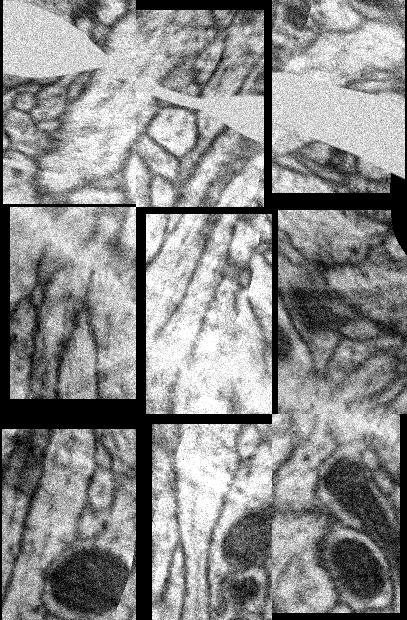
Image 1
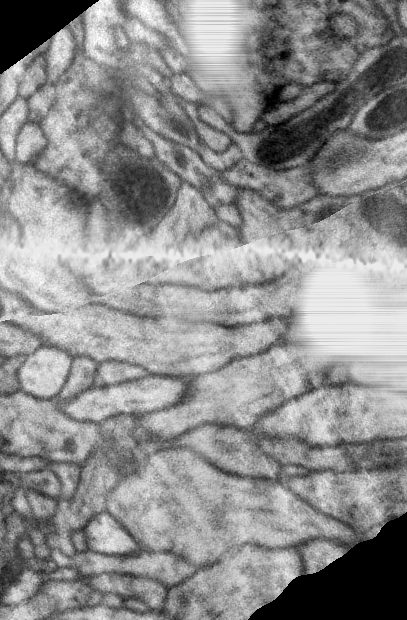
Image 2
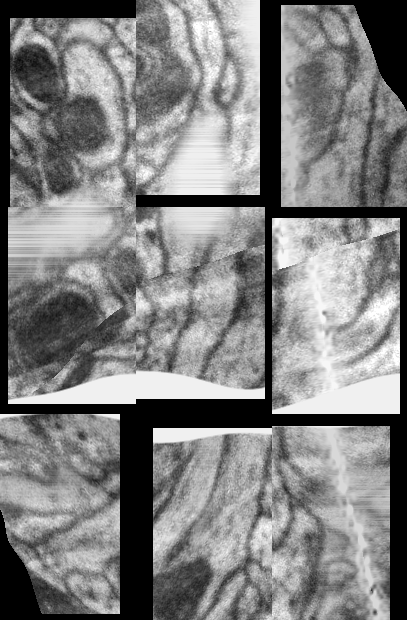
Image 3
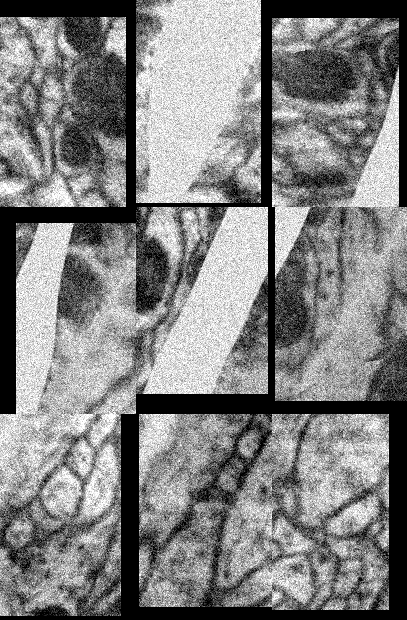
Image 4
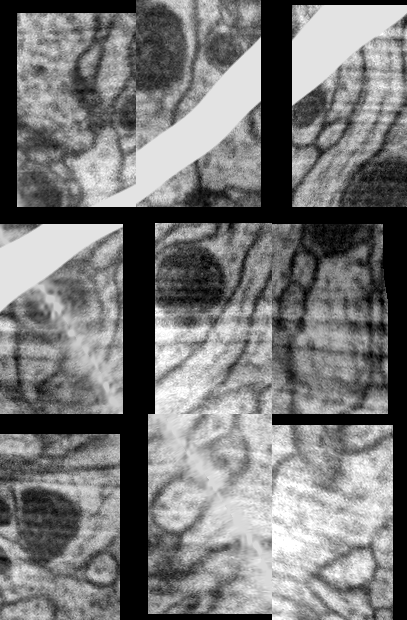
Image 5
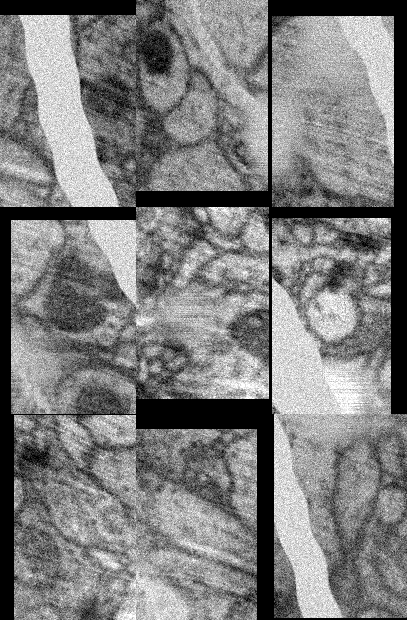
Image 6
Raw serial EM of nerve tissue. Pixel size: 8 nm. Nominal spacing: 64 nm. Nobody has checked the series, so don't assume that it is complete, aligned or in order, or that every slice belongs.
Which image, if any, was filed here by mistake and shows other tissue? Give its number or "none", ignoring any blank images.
6

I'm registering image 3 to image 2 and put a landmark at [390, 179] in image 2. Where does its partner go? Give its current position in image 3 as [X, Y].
[120, 94]

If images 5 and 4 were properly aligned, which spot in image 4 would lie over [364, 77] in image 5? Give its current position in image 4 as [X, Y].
[342, 285]

